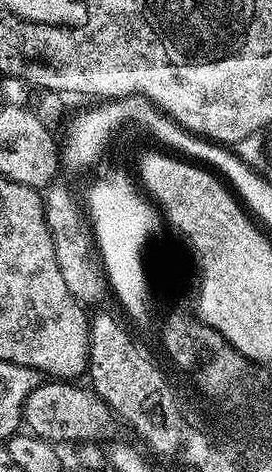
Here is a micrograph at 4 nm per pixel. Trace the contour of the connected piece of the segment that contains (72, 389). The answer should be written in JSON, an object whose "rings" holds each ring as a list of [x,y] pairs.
{"rings":[[[42,380],[39,381],[38,385],[35,386],[34,390],[28,392],[26,398],[21,404],[20,407],[20,418],[24,423],[26,421],[25,429],[29,431],[29,433],[35,434],[37,438],[43,438],[46,442],[53,442],[55,444],[61,443],[64,441],[77,442],[79,440],[94,440],[97,439],[97,434],[106,434],[110,429],[116,425],[116,419],[112,411],[108,409],[106,406],[106,401],[104,401],[101,396],[93,388],[89,385],[83,384],[83,386],[77,386],[77,381],[74,380]]]}

